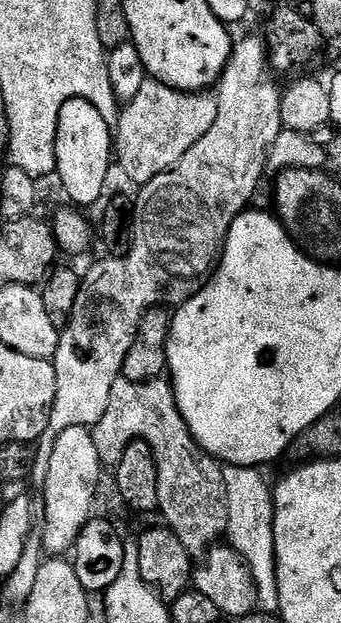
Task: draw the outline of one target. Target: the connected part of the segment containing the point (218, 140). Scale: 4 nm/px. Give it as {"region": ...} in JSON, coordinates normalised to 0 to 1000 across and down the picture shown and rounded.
{"region":[[[733,55],[724,61],[695,63],[651,124],[633,133],[639,172],[622,205],[610,205],[610,212],[598,212],[598,218],[528,250],[513,266],[408,303],[416,307],[405,319],[399,315],[387,324],[393,372],[378,384],[381,403],[358,414],[302,413],[302,421],[282,422],[255,440],[238,441],[223,485],[211,488],[191,523],[179,525],[152,576],[164,591],[164,642],[152,648],[141,687],[111,701],[100,724],[85,772],[100,774],[103,782],[117,783],[141,764],[141,738],[152,738],[152,719],[164,719],[176,693],[238,684],[270,687],[299,673],[305,661],[317,661],[328,616],[358,599],[364,571],[375,571],[375,559],[387,559],[422,501],[484,491],[519,493],[578,472],[619,445],[680,360],[742,326],[733,323],[768,292],[768,278],[786,273],[798,231],[833,205],[821,186],[827,144],[792,124],[798,114],[780,90],[777,59]]]}

